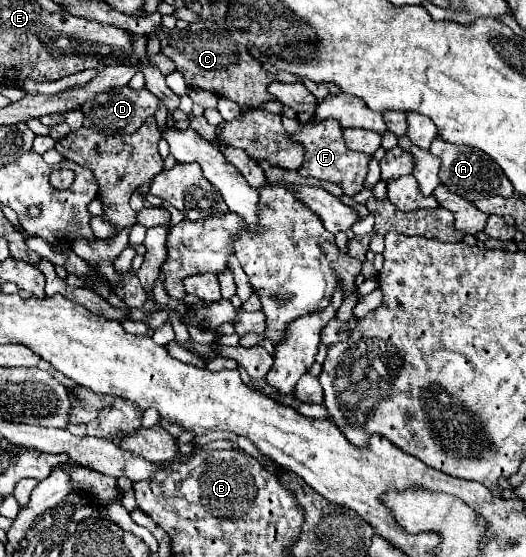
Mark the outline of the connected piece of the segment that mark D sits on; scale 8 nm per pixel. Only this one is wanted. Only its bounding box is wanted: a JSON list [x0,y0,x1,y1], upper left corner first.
[81,87,159,135]

